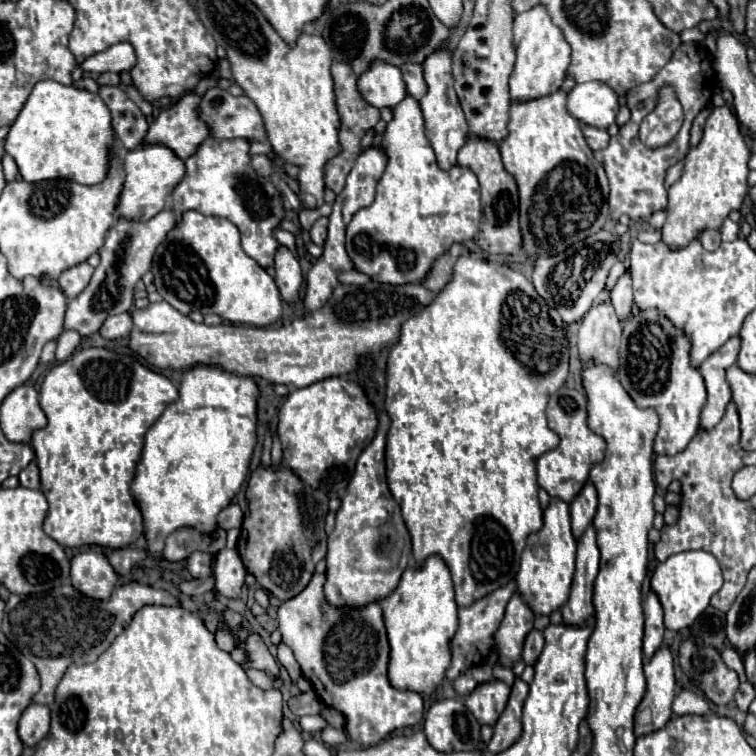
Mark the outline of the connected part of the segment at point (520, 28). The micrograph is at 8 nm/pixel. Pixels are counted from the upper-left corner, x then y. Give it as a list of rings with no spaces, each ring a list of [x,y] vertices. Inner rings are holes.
[[[536,5],[534,9],[516,15],[514,51],[516,51],[516,63],[510,77],[510,97],[514,103],[546,97],[562,87],[566,69],[570,65],[570,45],[566,43],[562,31],[554,27],[552,19],[546,15],[546,9],[542,5]]]

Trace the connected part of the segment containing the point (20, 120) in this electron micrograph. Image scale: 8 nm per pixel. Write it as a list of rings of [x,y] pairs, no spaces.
[[[40,81],[12,123],[6,137],[6,153],[14,157],[24,181],[68,179],[82,185],[96,185],[108,175],[114,143],[110,109],[100,95],[72,85]]]

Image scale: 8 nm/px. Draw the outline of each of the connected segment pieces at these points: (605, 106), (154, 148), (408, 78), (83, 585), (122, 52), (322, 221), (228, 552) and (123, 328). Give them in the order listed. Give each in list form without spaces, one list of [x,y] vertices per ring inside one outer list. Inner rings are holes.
[[[578,83],[568,93],[568,113],[584,125],[608,129],[618,115],[618,97],[606,83]]]
[[[142,143],[140,147],[126,153],[124,171],[126,181],[118,203],[120,215],[130,215],[130,219],[134,219],[134,215],[142,215],[142,219],[150,219],[150,215],[156,215],[168,205],[168,195],[182,181],[186,167],[172,149],[158,143]]]
[[[406,63],[406,67],[402,67],[402,73],[404,73],[404,81],[406,81],[406,87],[408,87],[408,93],[414,99],[422,99],[426,95],[426,89],[428,89],[426,81],[424,81],[422,65]]]
[[[102,551],[78,553],[72,559],[70,577],[74,589],[92,599],[108,599],[118,579]]]
[[[118,43],[106,51],[100,51],[88,57],[80,67],[86,73],[104,73],[104,71],[128,71],[134,65],[134,49],[130,43]]]
[[[320,217],[314,225],[312,225],[312,229],[310,229],[310,237],[312,237],[312,241],[316,243],[316,245],[324,245],[324,241],[326,241],[326,233],[328,233],[328,217]]]
[[[222,549],[214,561],[214,577],[216,577],[216,591],[224,597],[238,599],[242,593],[246,569],[244,563],[234,549]]]
[[[122,313],[106,319],[106,323],[100,329],[100,335],[104,339],[120,339],[120,337],[128,337],[130,331],[132,331],[132,317],[130,313]]]

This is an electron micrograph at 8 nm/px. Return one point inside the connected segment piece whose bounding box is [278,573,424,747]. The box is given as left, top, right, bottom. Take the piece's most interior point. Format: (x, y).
(344, 652)

